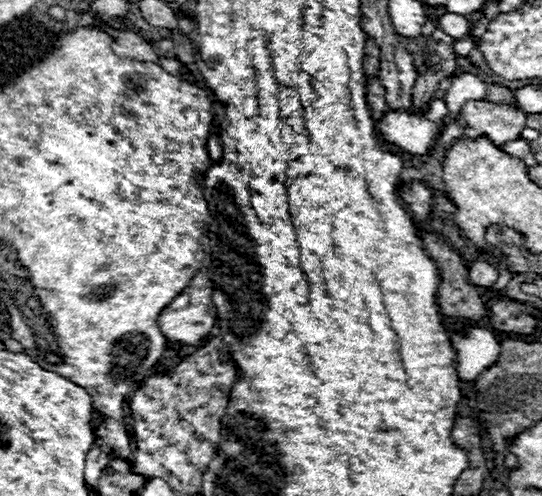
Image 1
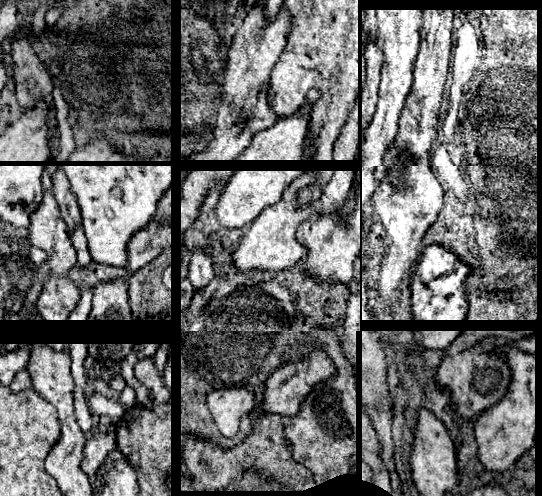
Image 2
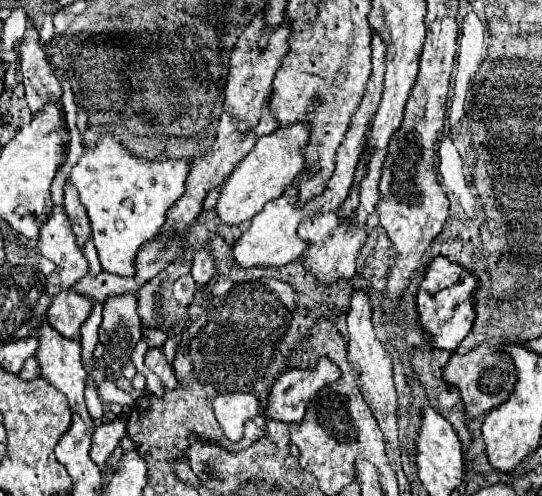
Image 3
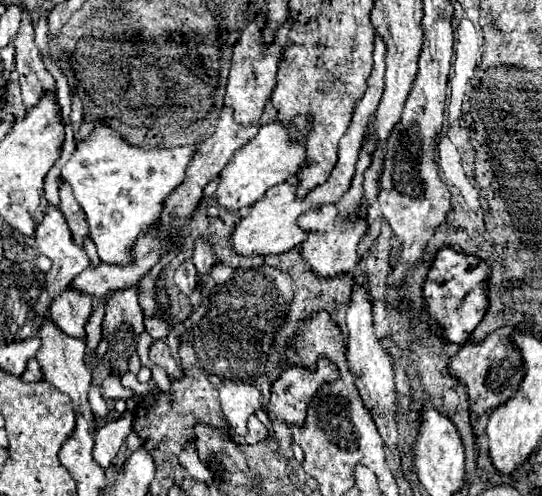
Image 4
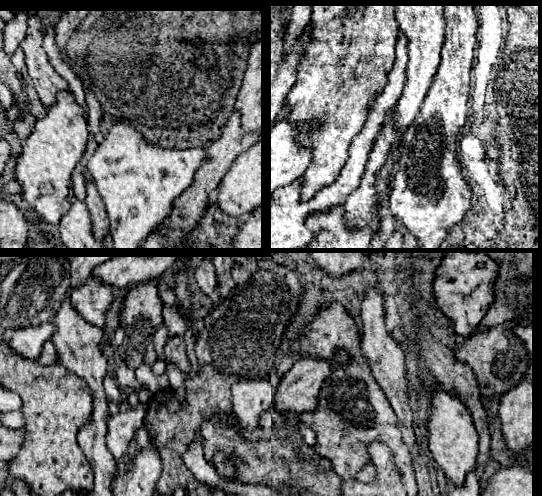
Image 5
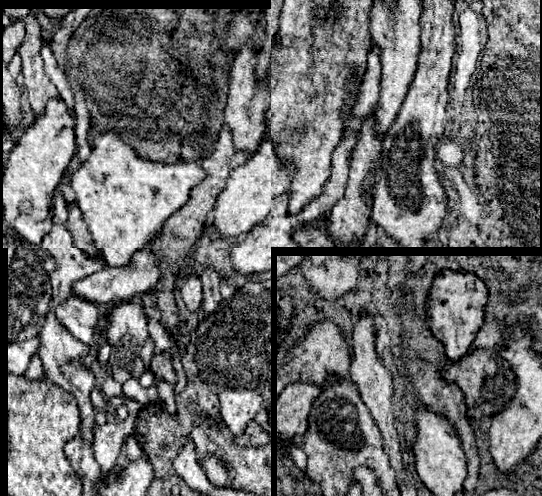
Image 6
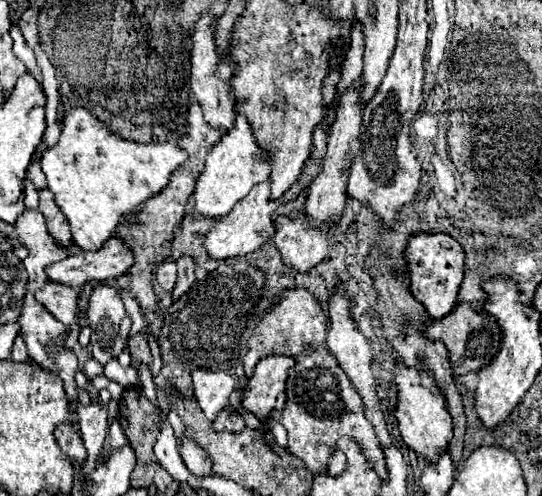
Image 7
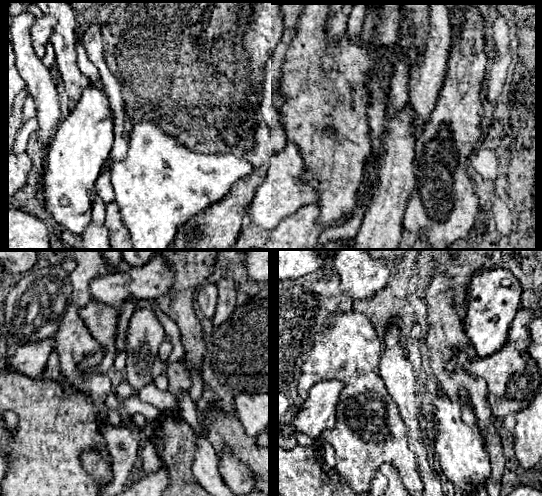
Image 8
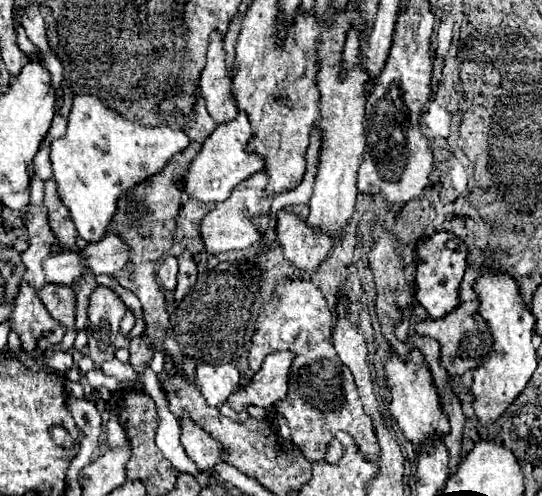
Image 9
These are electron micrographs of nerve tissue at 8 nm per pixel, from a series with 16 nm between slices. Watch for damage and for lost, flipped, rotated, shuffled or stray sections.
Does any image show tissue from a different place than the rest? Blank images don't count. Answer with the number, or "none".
1

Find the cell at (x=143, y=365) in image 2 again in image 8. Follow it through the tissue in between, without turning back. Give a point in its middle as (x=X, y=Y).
(x=179, y=378)

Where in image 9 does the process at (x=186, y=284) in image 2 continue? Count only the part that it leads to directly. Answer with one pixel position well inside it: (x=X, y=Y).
(x=168, y=278)

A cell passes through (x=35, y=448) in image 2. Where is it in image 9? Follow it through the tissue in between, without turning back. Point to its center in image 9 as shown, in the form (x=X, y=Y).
(x=14, y=454)

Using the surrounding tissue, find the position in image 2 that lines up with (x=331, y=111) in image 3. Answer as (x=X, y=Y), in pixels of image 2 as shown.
(x=328, y=105)

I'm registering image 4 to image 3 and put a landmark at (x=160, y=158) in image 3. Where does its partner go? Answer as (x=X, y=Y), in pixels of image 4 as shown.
(x=158, y=148)

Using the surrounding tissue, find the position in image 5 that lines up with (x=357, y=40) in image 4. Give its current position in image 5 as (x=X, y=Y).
(x=380, y=35)

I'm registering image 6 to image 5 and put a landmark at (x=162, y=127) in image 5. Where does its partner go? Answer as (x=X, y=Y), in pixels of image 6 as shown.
(x=153, y=142)

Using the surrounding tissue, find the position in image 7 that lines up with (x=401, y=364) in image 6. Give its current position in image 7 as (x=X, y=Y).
(x=381, y=328)

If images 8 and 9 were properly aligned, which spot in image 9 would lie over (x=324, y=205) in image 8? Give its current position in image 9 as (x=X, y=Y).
(x=274, y=170)

